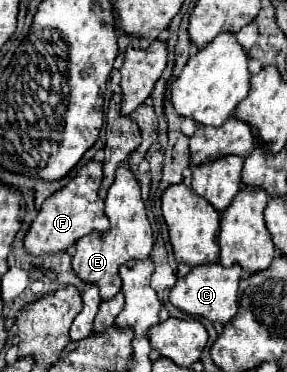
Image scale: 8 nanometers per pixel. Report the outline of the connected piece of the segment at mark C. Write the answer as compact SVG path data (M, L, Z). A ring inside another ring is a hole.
M204 265L194 267L186 277L178 279L178 283L170 291L170 303L194 317L204 317L212 323L226 325L230 319L234 319L238 311L238 283L242 279L240 269L222 269L222 265Z

